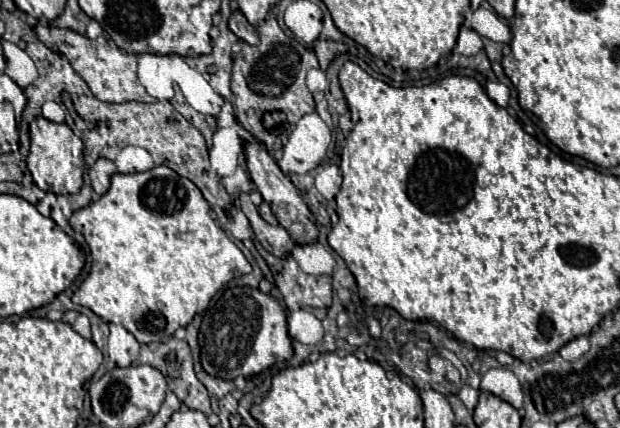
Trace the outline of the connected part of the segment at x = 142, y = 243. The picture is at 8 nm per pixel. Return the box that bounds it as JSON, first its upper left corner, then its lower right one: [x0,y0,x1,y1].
[71,165,251,343]

